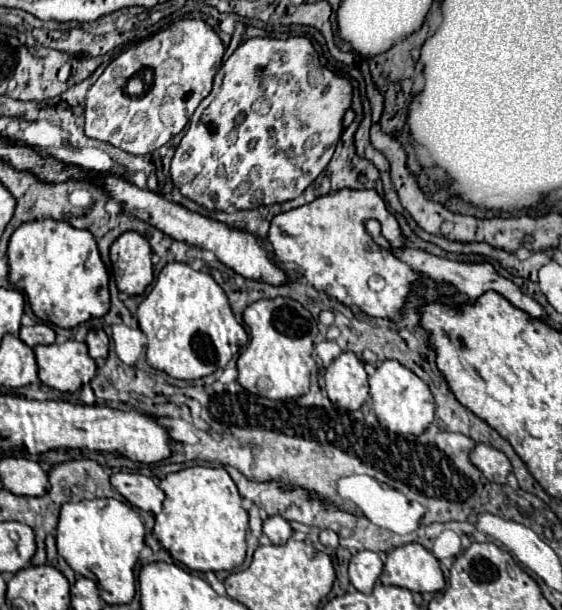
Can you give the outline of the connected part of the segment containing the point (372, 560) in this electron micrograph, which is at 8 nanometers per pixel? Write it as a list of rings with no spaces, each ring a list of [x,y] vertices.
[[[371,550],[357,552],[349,562],[351,584],[363,594],[371,594],[373,584],[377,582],[381,570],[383,570],[383,560],[379,558],[377,552]]]

